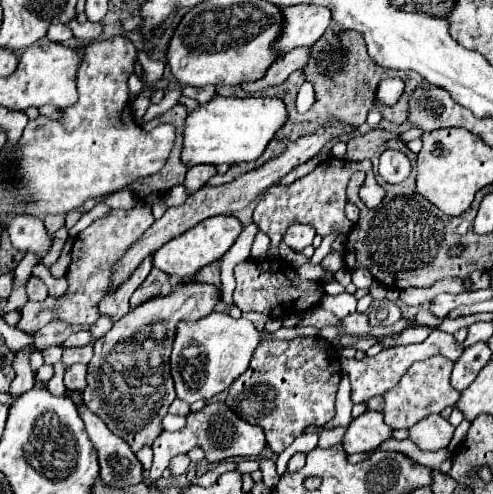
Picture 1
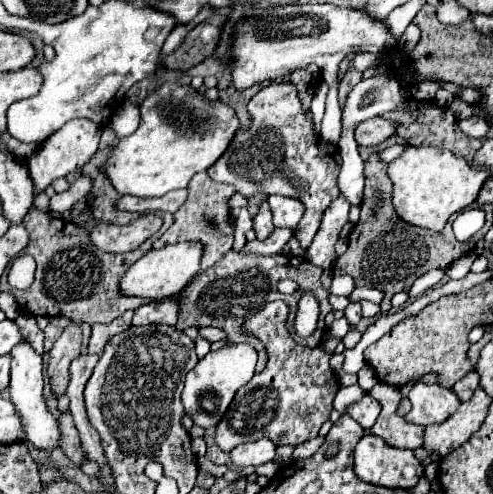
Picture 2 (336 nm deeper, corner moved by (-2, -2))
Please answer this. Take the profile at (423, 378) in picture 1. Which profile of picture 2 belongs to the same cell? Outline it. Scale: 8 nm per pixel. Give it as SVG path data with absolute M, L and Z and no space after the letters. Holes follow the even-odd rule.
M416 383L408 393L408 399L412 403L412 409L404 415L404 419L414 425L442 423L460 407L460 399L454 389L442 387L438 383Z

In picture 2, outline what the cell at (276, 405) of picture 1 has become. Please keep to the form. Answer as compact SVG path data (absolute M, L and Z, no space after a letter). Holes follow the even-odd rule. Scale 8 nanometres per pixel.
M274 301L274 303L268 303L254 319L250 319L250 323L246 323L246 331L256 335L266 345L268 365L264 367L262 373L254 375L250 379L250 383L246 383L244 387L238 389L238 393L236 393L234 401L230 403L226 415L216 425L214 441L222 451L230 451L240 443L256 441L256 439L262 439L262 437L272 439L276 447L280 447L280 445L294 445L296 447L296 445L300 445L300 443L304 443L308 439L314 439L318 435L322 423L332 413L332 401L334 401L334 395L336 395L340 383L334 381L336 373L328 365L330 353L326 353L322 347L310 349L310 347L294 343L292 337L288 335L287 316L288 307L286 307L286 303Z

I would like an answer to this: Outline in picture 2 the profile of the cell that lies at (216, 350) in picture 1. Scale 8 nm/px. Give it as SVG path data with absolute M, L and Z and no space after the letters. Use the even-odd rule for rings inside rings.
M234 343L234 345L226 345L218 351L210 351L186 375L186 383L184 383L184 391L182 391L182 403L184 403L186 415L192 417L192 421L204 429L216 427L218 421L222 419L222 415L226 413L228 405L232 403L236 391L252 379L254 365L256 365L256 351L254 351L254 347L250 347L246 343Z

